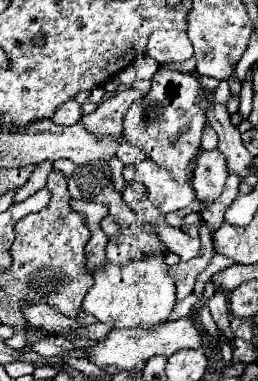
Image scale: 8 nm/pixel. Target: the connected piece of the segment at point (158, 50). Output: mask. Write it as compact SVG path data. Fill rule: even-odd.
M158 30L150 36L148 42L150 56L162 64L162 62L184 62L188 60L192 52L192 44L184 32L178 30Z

